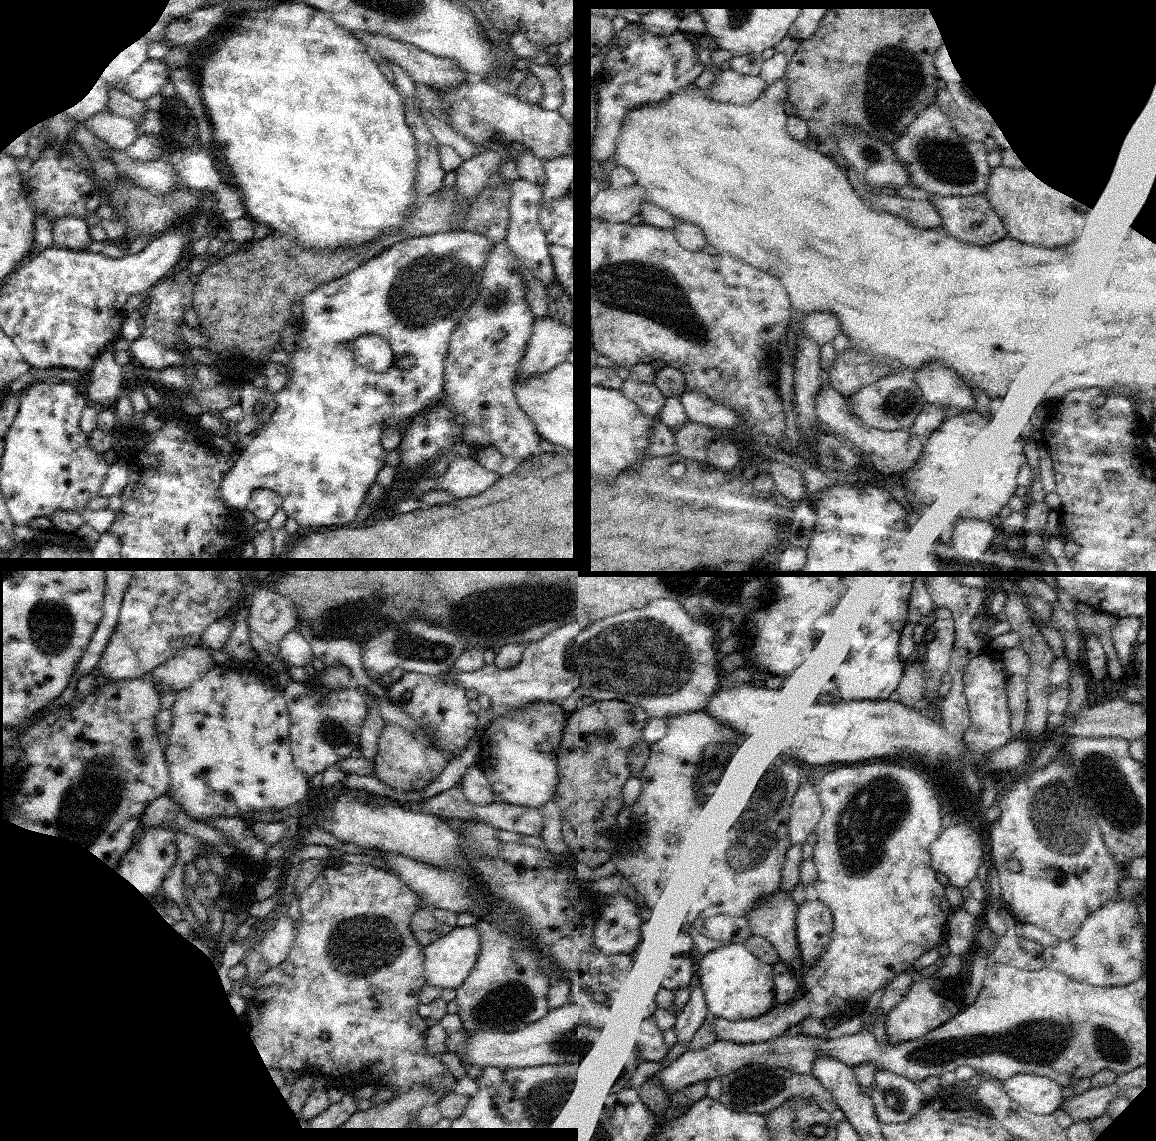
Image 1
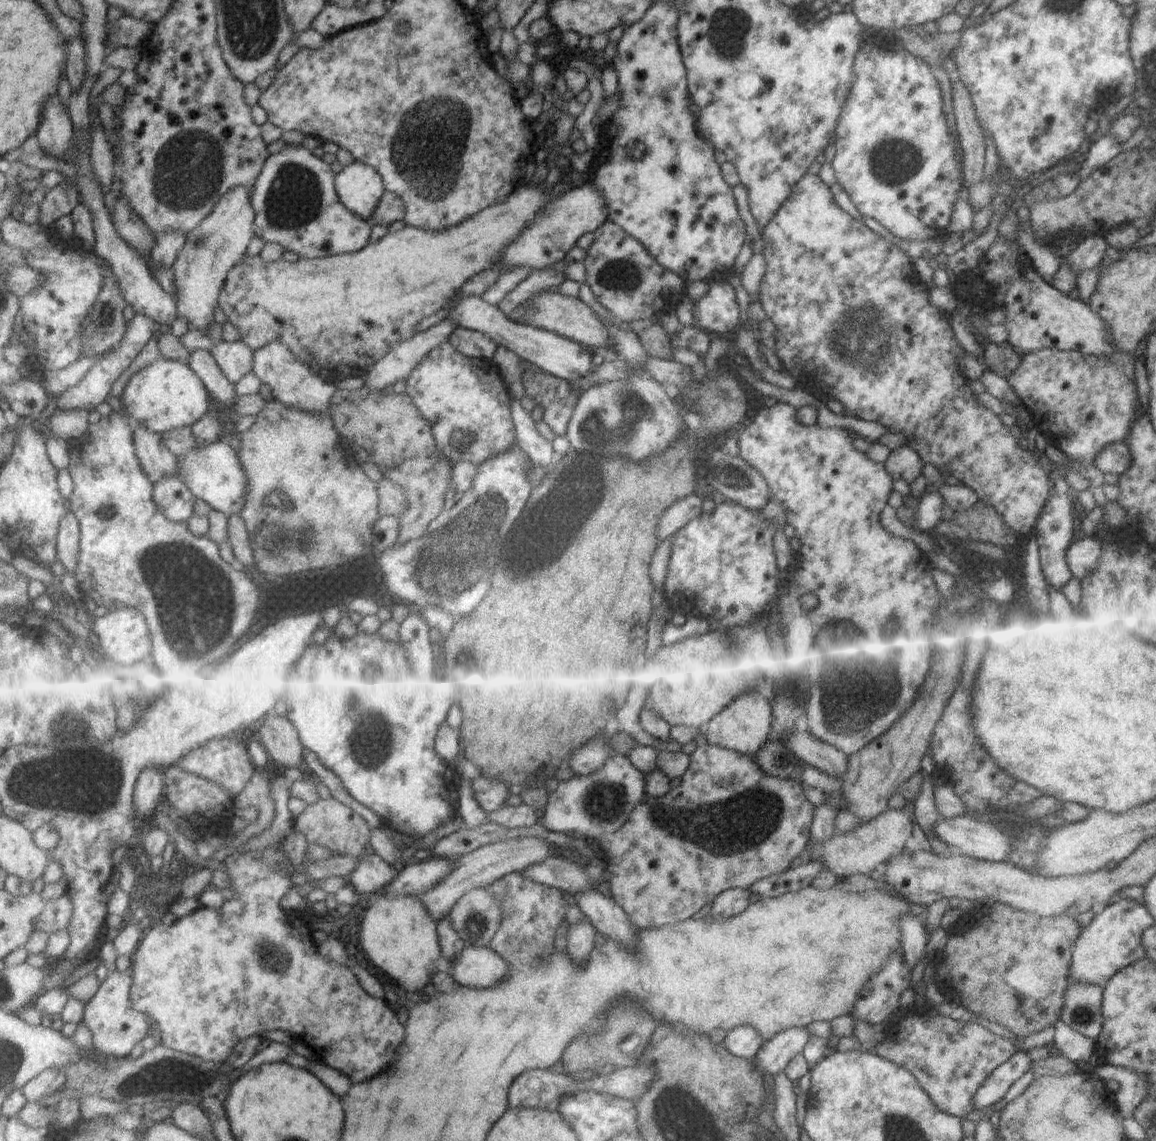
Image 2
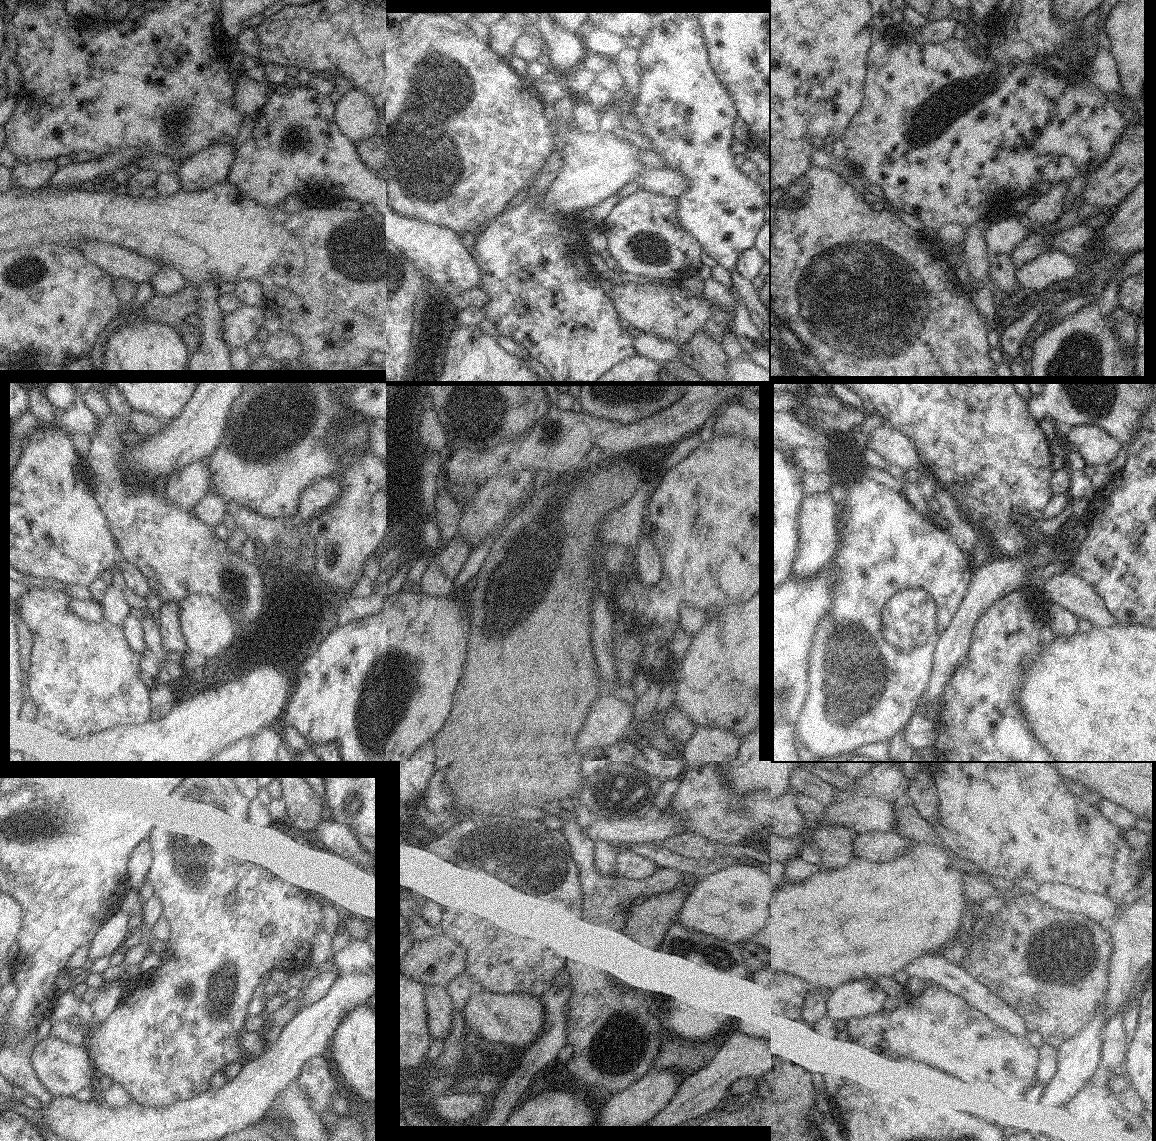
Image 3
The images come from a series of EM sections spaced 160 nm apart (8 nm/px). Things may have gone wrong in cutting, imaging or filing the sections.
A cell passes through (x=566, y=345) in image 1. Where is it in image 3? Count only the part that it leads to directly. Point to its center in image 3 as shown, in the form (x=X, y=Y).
(x=712, y=750)

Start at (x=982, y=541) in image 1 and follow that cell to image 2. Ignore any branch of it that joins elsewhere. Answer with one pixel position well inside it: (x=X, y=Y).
(x=373, y=873)

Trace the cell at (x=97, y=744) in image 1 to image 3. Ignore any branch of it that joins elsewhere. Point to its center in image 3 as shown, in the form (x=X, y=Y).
(x=795, y=63)

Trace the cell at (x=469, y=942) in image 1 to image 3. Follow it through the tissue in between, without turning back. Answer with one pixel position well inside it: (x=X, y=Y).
(x=357, y=114)

